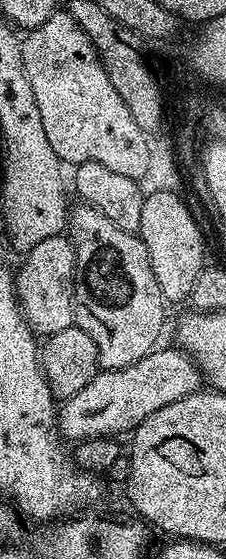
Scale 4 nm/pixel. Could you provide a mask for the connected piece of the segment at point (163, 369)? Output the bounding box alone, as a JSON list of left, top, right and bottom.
[57,347,201,443]

